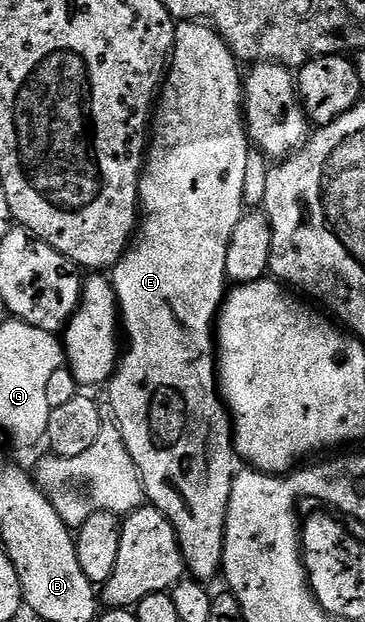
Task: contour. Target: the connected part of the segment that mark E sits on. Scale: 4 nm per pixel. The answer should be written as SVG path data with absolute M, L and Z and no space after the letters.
M177 23L177 32L173 42L173 53L169 60L167 74L159 92L159 102L151 119L151 138L147 143L147 154L143 164L141 189L139 192L139 226L125 254L111 268L113 292L117 295L117 310L123 335L129 338L129 348L120 352L117 369L107 384L108 402L115 409L115 417L119 429L123 433L123 441L127 445L127 453L131 453L131 461L141 474L145 486L145 498L156 507L177 534L181 552L185 558L188 574L198 581L208 581L222 574L223 549L225 548L225 522L227 509L231 501L233 476L238 474L239 467L235 462L233 449L233 420L229 418L229 410L225 407L219 390L217 374L217 353L215 350L215 324L225 302L227 294L227 249L231 245L231 237L235 233L235 225L239 225L241 216L246 210L243 193L243 177L247 177L247 157L251 150L251 140L247 134L245 112L243 110L243 71L239 61L231 53L231 49L223 41L219 32L213 30L208 23Z

